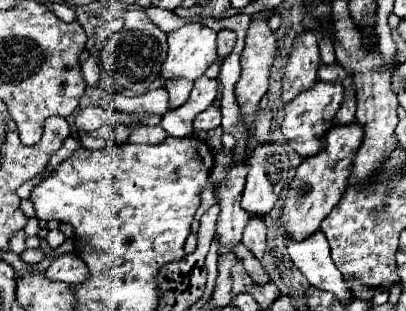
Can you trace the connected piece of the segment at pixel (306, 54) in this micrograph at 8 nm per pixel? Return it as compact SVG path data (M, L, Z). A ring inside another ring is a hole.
M306 31L296 39L284 71L284 83L282 83L284 103L294 101L294 95L304 93L316 85L318 67L320 67L318 37Z

